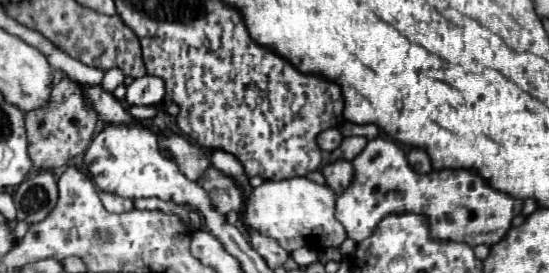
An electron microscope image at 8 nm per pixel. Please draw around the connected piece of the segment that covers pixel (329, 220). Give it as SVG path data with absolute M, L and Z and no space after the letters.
M308 177L264 181L248 195L246 207L240 217L250 231L258 231L260 235L276 239L288 253L300 247L324 251L330 247L340 247L346 239L342 223L334 217L334 203L336 193L328 185L318 185Z

